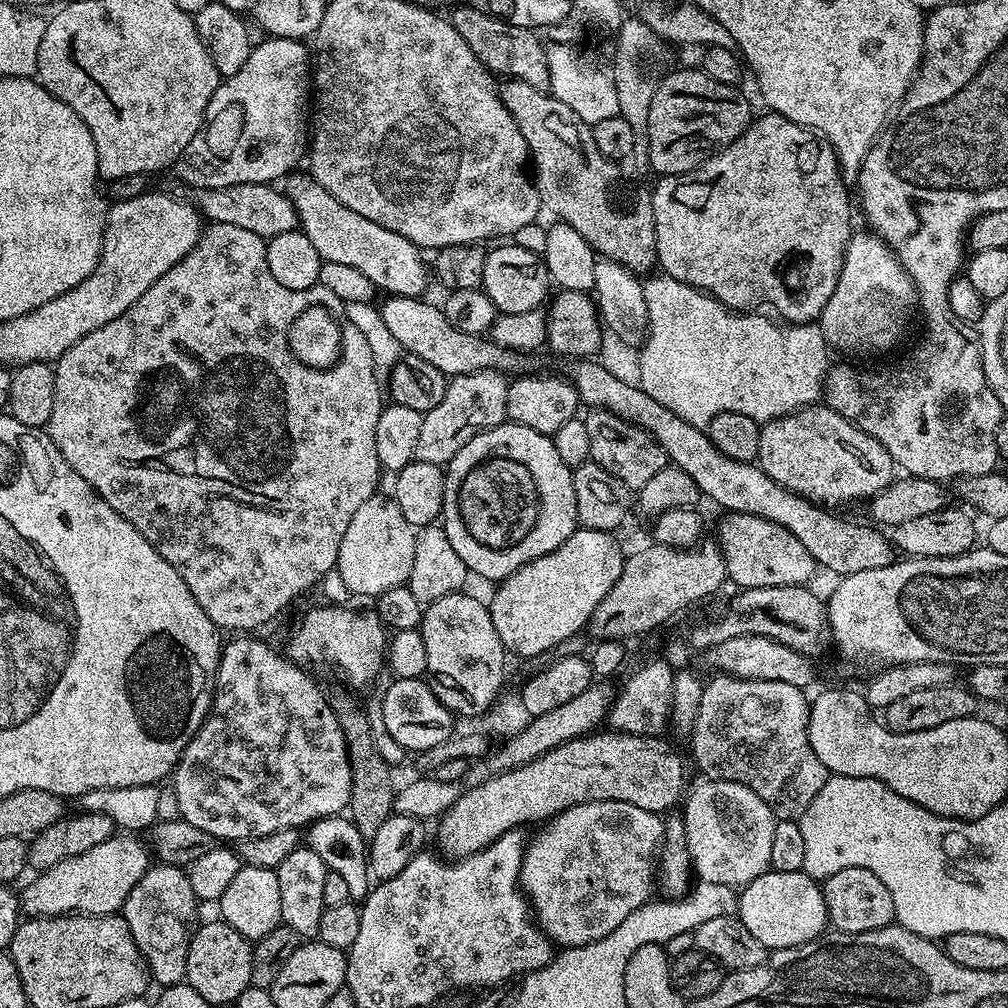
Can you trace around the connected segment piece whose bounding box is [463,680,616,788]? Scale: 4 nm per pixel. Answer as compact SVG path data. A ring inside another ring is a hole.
M596 680L565 705L550 710L549 713L535 716L524 730L514 736L507 737L498 748L493 747L486 755L473 759L469 763L464 775L463 783L469 787L480 786L488 782L491 777L504 773L506 770L516 769L548 753L550 749L557 748L570 740L593 733L606 719L609 709L615 700L615 687L608 680ZM600 723L600 725L598 725Z

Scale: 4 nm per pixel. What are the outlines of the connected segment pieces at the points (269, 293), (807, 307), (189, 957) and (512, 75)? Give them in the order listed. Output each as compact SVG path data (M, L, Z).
M209 223L201 231L200 240L194 246L194 250L190 250L190 254L186 254L186 258L182 258L182 262L178 262L170 270L166 270L166 274L162 274L162 278L158 278L158 282L154 282L154 286L150 286L150 290L146 290L146 294L142 294L142 298L138 298L138 302L134 302L134 306L130 306L130 310L118 314L118 318L114 318L114 322L106 322L106 326L98 326L98 330L86 334L86 338L82 338L74 346L70 346L70 350L66 350L66 354L62 354L60 359L55 361L54 410L50 413L50 422L46 429L54 446L58 446L62 458L66 458L68 465L111 508L118 510L118 514L122 514L122 518L126 518L126 522L130 522L130 526L134 526L134 530L138 530L138 534L142 534L142 538L146 538L146 542L150 542L150 546L154 546L154 550L158 550L158 554L162 554L162 558L166 558L166 562L170 562L170 566L174 566L174 570L178 570L178 578L182 578L182 582L186 582L186 586L190 586L190 594L194 594L198 606L202 606L202 610L206 610L206 618L210 618L210 622L214 622L217 629L229 628L232 634L248 634L256 630L252 628L260 628L263 624L270 623L291 600L298 599L307 588L314 587L327 572L331 573L335 569L338 546L342 546L342 534L346 534L346 526L350 526L358 506L362 506L362 502L366 502L371 496L377 495L379 488L376 487L380 484L380 476L382 477L382 469L378 462L378 450L374 443L374 429L378 426L382 407L382 401L380 401L382 384L381 381L380 384L376 381L378 373L374 366L374 358L370 358L370 346L366 342L366 338L362 338L358 326L354 326L354 322L350 322L350 318L343 316L346 352L342 358L334 356L334 362L330 362L330 365L313 367L313 364L308 364L300 356L295 355L293 347L290 346L290 326L293 326L298 317L310 308L310 304L324 304L325 307L329 307L328 314L341 316L343 315L342 301L328 288L321 286L306 290L286 290L286 286L282 286L282 282L278 282L278 278L274 278L274 274L270 274L270 262L266 262L267 249L265 237L254 234L254 230L242 230L242 226Z
M769 111L767 115L757 115L739 138L727 144L720 152L715 152L709 160L702 161L694 170L681 176L662 176L655 181L656 188L651 189L651 194L654 222L656 223L656 259L663 275L672 276L678 282L686 282L698 290L709 292L715 300L722 302L733 312L752 312L763 309L760 308L763 304L773 304L781 312L781 317L787 321L791 316L804 316L804 312L819 312L816 304L812 304L812 300L808 300L808 304L792 304L792 300L788 300L788 295L780 292L780 288L784 288L784 280L788 280L788 276L792 276L792 272L788 272L788 268L792 268L792 264L808 264L808 252L816 252L816 256L824 256L824 260L828 260L828 264L832 264L832 276L837 276L836 264L842 266L848 239L854 231L852 204L848 201L850 188L840 174L840 164L836 160L835 150L825 140L820 139L816 133L811 132L808 128L803 128L801 124L790 122L785 116L779 116L773 111Z
M213 918L209 924L201 923L192 935L190 950L186 954L186 974L184 980L209 1006L226 1006L238 998L251 985L250 966L252 965L252 944L234 926Z
M467 2L461 3L461 8L454 9L450 13L450 19L454 30L462 34L462 42L466 42L470 50L474 50L474 54L489 72L500 78L521 80L535 88L549 87L550 68L547 65L546 44L544 40L540 41L536 37L539 35L533 29L514 26L510 22L472 8Z

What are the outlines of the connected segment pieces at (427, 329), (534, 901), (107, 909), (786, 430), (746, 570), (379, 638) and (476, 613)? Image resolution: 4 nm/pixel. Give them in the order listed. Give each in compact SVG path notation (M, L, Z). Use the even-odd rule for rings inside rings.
M385 295L383 299L378 304L382 322L386 322L386 327L390 334L394 334L400 349L409 356L422 358L422 362L430 362L430 366L442 370L444 376L451 378L474 374L478 370L494 370L505 374L521 371L520 363L526 360L525 353L506 350L489 340L487 335L462 334L462 330L450 326L439 303L431 304L428 298L418 296Z
M586 802L570 806L543 825L536 837L527 841L524 865L520 867L520 887L530 898L534 919L553 945L561 949L586 946L606 938L614 926L622 926L629 914L653 899L654 857L664 838L664 820L642 806L630 802Z
M114 834L106 842L94 846L94 850L86 850L86 854L78 854L74 858L66 858L66 862L58 862L58 866L50 866L39 873L21 891L18 904L25 917L33 916L70 916L87 914L90 916L111 916L123 909L126 898L130 898L130 890L138 886L142 874L150 867L149 849L132 834Z
M820 402L763 425L758 463L761 470L786 490L829 510L855 500L867 502L894 479L894 465L882 442L870 438L870 434L858 430L842 414Z
M737 512L723 518L718 543L726 562L727 579L731 583L733 580L737 589L807 585L808 579L818 572L818 565L810 550L806 550L806 546L802 546L802 542L798 542L790 530L778 526L778 522Z
M352 606L331 607L312 608L305 614L286 656L293 664L309 669L333 668L349 684L345 684L349 689L368 688L375 682L376 675L385 671L389 633L375 611L355 612Z
M461 590L454 594L446 594L446 598L438 598L433 604L424 608L424 617L420 620L422 642L426 642L426 676L432 685L432 693L457 717L480 716L490 708L505 687L504 682L504 643L498 638L498 630L494 630L494 618L490 618L488 604L476 596L467 596Z

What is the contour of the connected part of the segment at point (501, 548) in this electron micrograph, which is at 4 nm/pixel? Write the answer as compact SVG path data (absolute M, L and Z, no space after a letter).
M511 422L499 424L497 428L491 428L470 438L470 442L466 442L466 446L462 446L462 450L458 450L458 454L454 454L454 458L444 468L442 526L446 530L446 538L450 538L450 546L454 546L454 554L458 554L462 562L466 562L468 571L473 577L481 576L484 580L492 580L491 582L505 580L507 576L514 574L534 558L542 558L542 554L550 554L558 546L562 546L562 542L566 542L566 538L570 538L570 534L576 531L578 525L574 506L572 469L566 466L566 462L562 462L562 458L558 458L558 450L554 450L554 442L550 436L544 436L538 430L530 430L530 426Z

